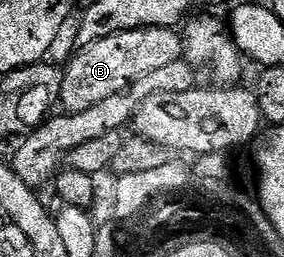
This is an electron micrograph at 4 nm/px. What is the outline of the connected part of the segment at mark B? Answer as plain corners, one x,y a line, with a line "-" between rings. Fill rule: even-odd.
175,28
135,29
118,35
99,37
79,50
81,53
63,70
59,104
69,113
86,111
96,103
125,92
152,71
181,60
184,42

